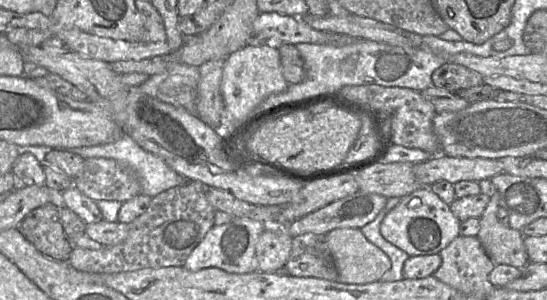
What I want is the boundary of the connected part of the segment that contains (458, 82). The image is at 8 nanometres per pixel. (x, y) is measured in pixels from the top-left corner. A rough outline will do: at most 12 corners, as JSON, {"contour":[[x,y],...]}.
{"contour":[[445,63],[431,75],[435,87],[455,93],[483,83],[462,65]]}

